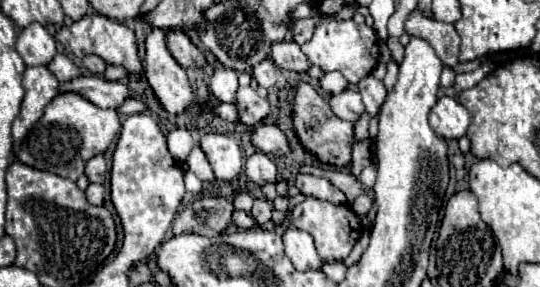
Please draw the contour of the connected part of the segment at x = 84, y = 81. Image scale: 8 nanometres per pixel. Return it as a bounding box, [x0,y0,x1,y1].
[60,76,130,108]

